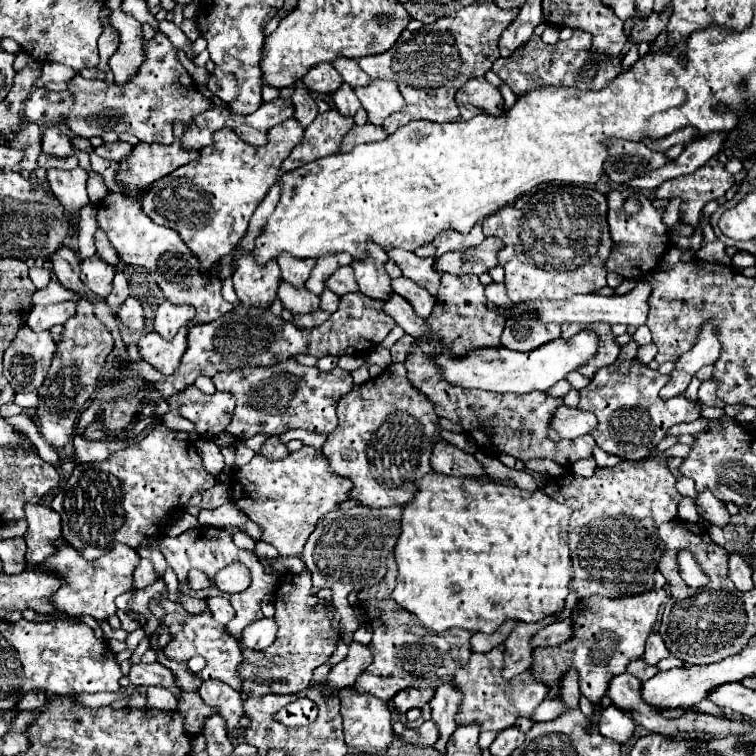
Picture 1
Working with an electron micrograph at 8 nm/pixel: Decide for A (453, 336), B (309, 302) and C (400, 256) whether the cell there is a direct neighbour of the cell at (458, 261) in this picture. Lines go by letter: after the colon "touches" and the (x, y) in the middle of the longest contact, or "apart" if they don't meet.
A: touches (459, 274)
B: apart
C: touches (433, 267)

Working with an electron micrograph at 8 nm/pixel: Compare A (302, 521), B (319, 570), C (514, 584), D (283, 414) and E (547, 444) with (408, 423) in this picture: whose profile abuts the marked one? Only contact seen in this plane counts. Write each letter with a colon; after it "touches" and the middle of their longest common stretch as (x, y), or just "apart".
A: touches (337, 474)
B: touches (379, 507)
C: touches (416, 487)
D: touches (337, 411)
E: touches (419, 390)

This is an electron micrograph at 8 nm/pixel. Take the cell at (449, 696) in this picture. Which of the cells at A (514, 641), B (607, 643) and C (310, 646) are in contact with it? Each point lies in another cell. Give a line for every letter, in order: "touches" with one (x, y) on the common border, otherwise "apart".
A: apart
B: apart
C: apart

